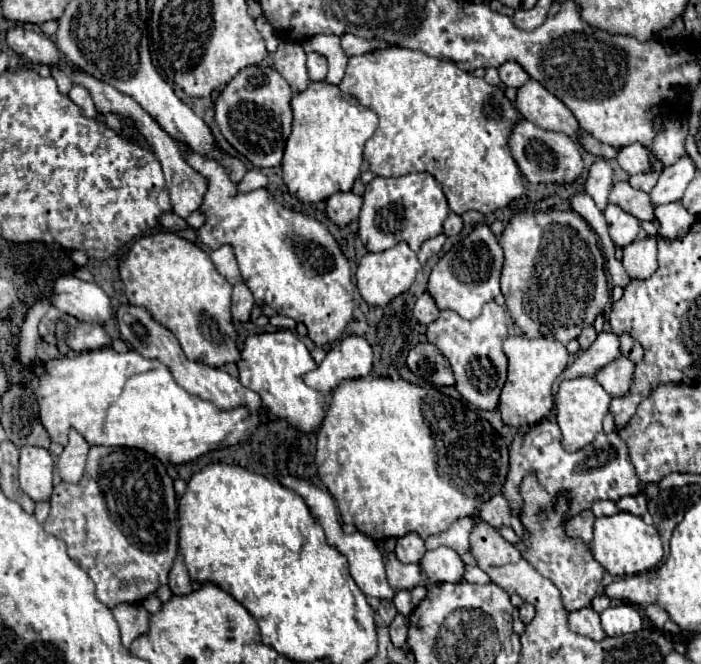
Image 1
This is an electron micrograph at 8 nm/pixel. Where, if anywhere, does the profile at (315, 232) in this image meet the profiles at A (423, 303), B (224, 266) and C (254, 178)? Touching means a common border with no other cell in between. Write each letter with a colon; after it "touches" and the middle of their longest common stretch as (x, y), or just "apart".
A: apart
B: touches (235, 258)
C: touches (249, 191)

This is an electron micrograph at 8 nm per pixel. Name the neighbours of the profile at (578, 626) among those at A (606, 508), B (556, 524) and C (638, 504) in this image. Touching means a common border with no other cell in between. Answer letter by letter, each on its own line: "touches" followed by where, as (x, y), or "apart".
A: apart
B: touches (579, 609)
C: apart

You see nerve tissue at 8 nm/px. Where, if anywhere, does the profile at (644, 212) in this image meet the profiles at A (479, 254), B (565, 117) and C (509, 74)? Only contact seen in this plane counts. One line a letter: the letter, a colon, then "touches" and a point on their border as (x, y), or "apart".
A: apart
B: apart
C: apart

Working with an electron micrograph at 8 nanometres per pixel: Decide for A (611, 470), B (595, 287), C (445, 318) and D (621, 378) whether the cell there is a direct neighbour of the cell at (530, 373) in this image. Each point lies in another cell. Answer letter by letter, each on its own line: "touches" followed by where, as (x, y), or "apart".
A: touches (533, 425)
B: touches (542, 336)
C: touches (506, 370)
D: apart

